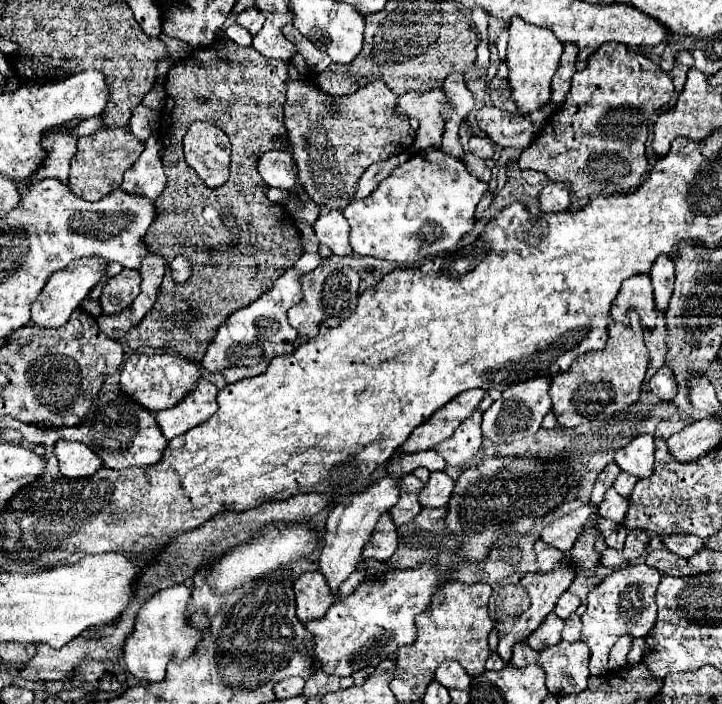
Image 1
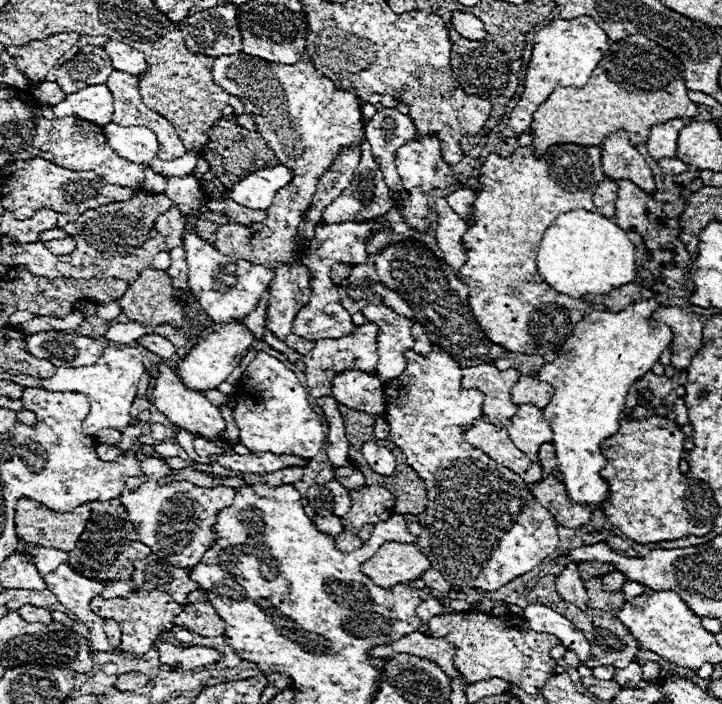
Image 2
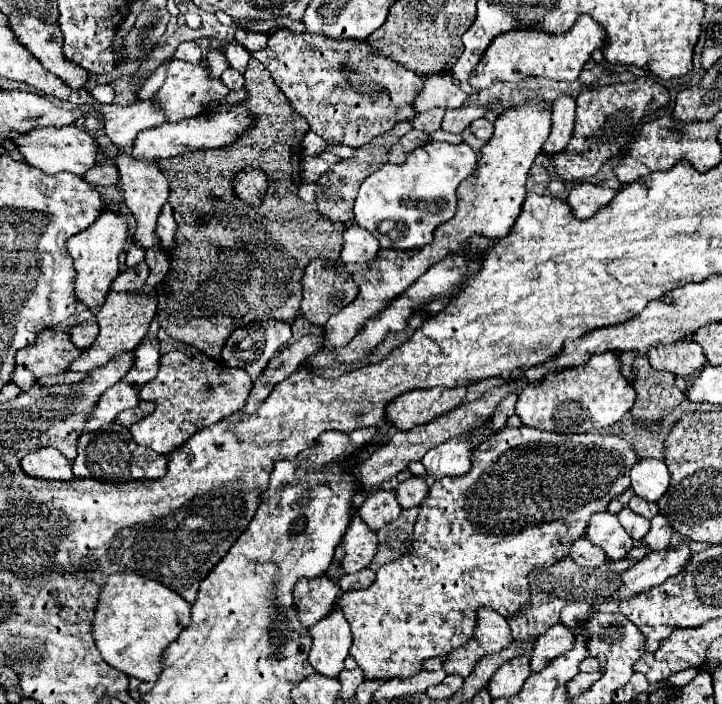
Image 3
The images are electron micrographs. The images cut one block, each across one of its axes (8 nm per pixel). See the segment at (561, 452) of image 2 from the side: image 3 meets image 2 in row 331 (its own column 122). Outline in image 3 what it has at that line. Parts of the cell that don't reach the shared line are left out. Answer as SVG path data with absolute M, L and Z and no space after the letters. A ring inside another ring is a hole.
M112 574L100 590L94 618L94 640L102 658L142 682L156 682L164 668L164 652L190 624L190 604L164 584L138 574Z

